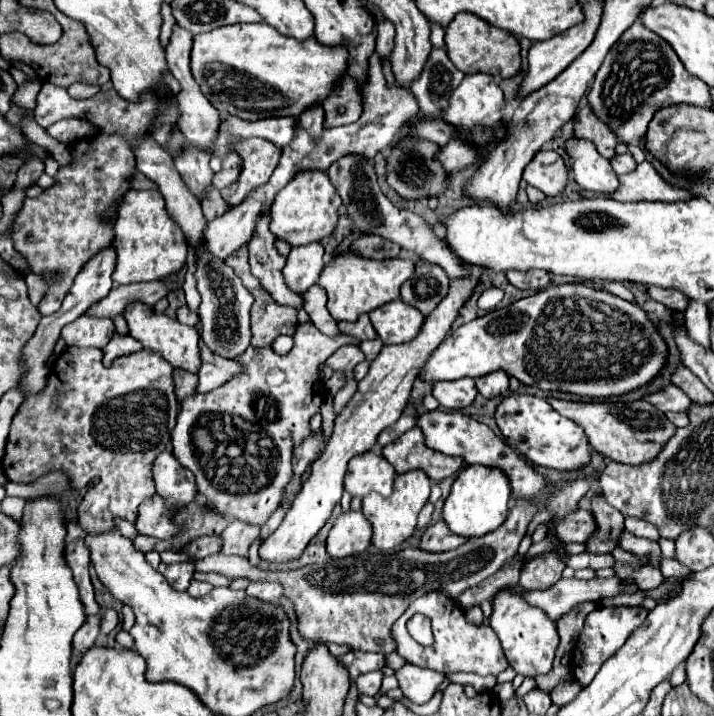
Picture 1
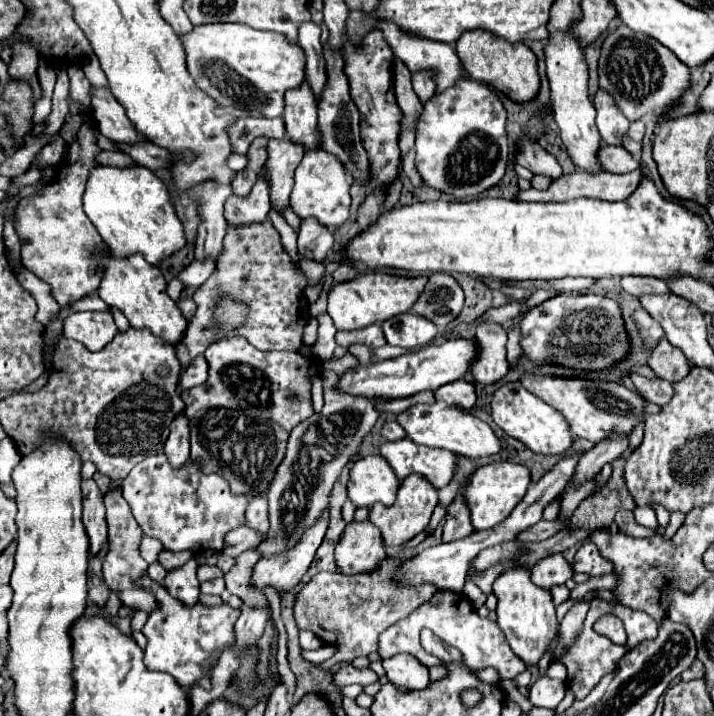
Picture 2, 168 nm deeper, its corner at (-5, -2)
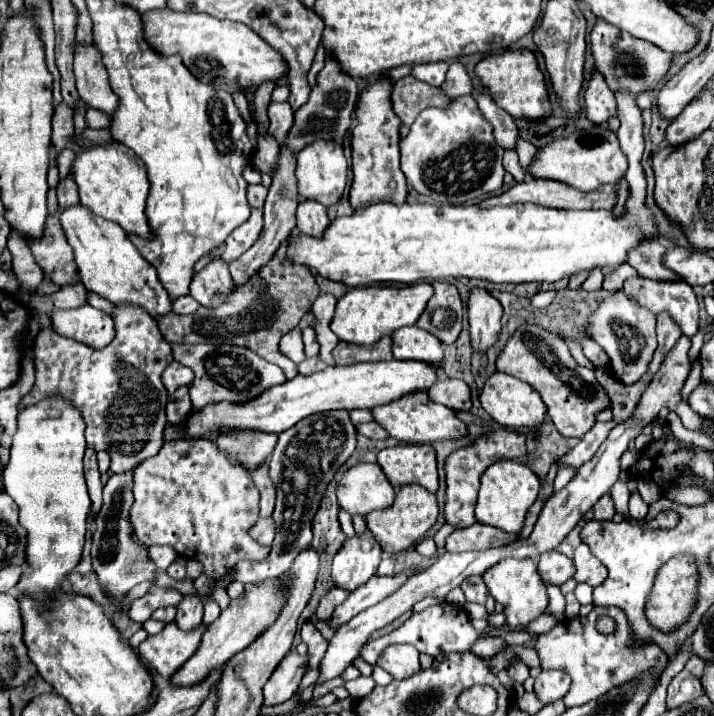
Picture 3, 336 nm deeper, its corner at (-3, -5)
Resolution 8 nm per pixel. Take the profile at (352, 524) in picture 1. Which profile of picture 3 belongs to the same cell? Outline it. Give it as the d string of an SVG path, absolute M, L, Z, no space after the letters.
M367 531L355 537L345 539L345 547L337 551L333 559L333 581L345 591L357 589L361 583L367 583L379 567L381 547Z

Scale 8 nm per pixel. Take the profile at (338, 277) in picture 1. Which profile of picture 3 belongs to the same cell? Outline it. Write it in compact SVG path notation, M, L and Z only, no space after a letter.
M417 283L409 287L357 287L349 289L335 307L331 321L333 333L353 345L373 345L385 335L393 335L401 327L415 325L433 295L431 283Z

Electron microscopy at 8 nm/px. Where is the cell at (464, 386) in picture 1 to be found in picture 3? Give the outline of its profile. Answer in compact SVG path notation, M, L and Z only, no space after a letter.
M441 377L429 389L429 397L435 403L441 403L453 411L469 411L471 409L471 391L469 385L459 379Z

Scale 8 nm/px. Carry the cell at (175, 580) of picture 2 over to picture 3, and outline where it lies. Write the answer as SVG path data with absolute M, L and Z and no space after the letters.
M185 595L185 599L177 605L177 627L183 631L193 631L201 625L203 619L203 603L195 595Z

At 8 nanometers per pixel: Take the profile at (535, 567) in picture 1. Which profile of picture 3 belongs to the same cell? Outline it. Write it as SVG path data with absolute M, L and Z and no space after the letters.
M549 551L545 555L541 555L539 559L539 575L543 579L543 583L551 583L551 585L563 585L565 581L569 581L573 577L573 561L557 551Z

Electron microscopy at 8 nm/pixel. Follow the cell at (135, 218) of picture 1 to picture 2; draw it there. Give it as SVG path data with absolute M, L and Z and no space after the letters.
M143 166L93 168L83 196L83 206L85 214L117 260L131 258L131 254L143 254L149 264L159 264L187 246L183 222L175 212L167 186Z

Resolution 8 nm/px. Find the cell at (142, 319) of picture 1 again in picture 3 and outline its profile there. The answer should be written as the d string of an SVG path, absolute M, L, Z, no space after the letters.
M77 203L61 211L61 227L67 243L73 247L75 263L87 291L93 291L111 303L139 305L155 319L171 311L171 299L165 295L161 283L157 283L157 273L145 263L145 259L141 259L141 253L129 243L121 225L101 219L89 207Z

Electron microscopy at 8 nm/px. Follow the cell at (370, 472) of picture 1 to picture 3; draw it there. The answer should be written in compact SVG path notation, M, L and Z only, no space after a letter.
M357 463L347 469L337 485L339 507L351 515L387 509L395 499L391 483L377 463Z

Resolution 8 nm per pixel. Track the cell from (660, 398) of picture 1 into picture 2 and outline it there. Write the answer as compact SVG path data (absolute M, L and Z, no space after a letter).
M633 374L631 380L633 380L637 392L645 400L655 402L659 406L665 406L667 400L671 400L671 396L673 396L673 386L667 380L661 380L661 378L645 378L645 376L639 376L639 374Z

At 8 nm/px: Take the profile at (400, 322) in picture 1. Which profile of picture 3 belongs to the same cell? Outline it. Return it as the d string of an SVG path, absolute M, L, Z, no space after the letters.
M415 325L403 327L401 331L397 331L397 335L393 335L393 355L395 359L413 359L441 367L443 343L435 335L429 335Z

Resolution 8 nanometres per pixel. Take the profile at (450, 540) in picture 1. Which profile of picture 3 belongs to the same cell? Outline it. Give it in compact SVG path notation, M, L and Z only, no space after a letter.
M493 427L485 435L481 435L473 445L467 445L463 449L453 451L445 459L445 473L447 473L447 501L445 501L445 519L447 523L455 525L457 529L473 525L477 519L473 515L475 503L477 503L477 491L479 491L479 479L483 471L493 465L499 459L513 457L523 459L527 455L525 451L525 433L509 429L509 427Z

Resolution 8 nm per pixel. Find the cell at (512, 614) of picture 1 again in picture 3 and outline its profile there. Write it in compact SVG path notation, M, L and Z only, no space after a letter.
M501 559L495 567L489 567L483 573L483 581L485 581L489 593L493 595L493 599L501 601L505 605L505 617L511 627L521 629L535 617L543 615L545 603L547 603L545 583L541 581L533 559Z

